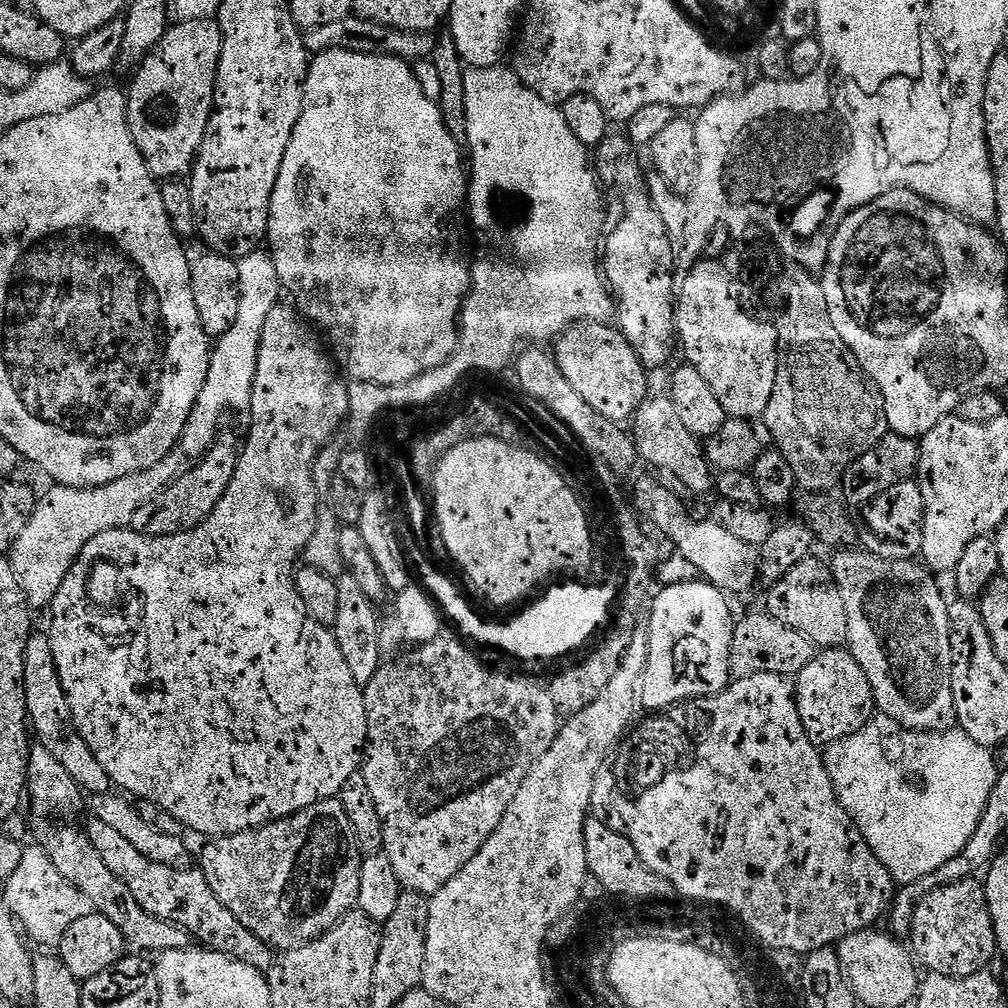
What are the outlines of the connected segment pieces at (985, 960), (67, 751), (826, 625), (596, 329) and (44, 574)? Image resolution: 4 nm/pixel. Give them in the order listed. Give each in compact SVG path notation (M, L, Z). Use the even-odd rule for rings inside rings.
M969 878L947 884L941 888L933 888L932 891L927 892L914 910L910 933L911 940L910 948L915 959L923 967L925 964L925 969L928 972L937 972L947 976L973 976L976 972L985 971L991 965L988 963L991 962L992 955L997 955L998 945L983 883L979 879L976 881L976 878Z
M40 630L33 631L26 642L26 654L24 655L24 689L26 690L28 722L31 731L34 733L35 743L39 747L45 748L70 773L70 778L74 778L76 785L85 793L91 794L92 796L109 795L114 788L110 774L106 774L106 770L102 770L102 762L98 762L98 758L94 758L90 746L86 746L82 734L76 729L76 723L70 714L70 702L66 698L66 694L62 690L62 682L58 678L58 666L54 662L52 637L45 633L43 636Z
M813 554L806 557L790 574L786 574L778 583L771 585L768 591L768 615L782 622L787 628L798 630L814 642L817 649L844 648L848 643L848 623L846 622L846 602L838 590L831 567L824 564Z
M584 322L579 326L567 328L566 331L560 333L555 341L554 355L557 364L560 365L560 372L567 375L571 384L582 394L582 398L598 414L604 418L609 418L610 421L619 424L631 421L635 417L637 410L648 400L652 390L648 380L648 376L650 376L649 371L637 354L635 354L634 348L630 346L625 336L615 327L606 324Z
M264 250L251 252L240 259L238 282L238 318L234 318L234 326L219 333L217 340L220 341L217 344L215 341L208 377L202 386L202 394L198 394L198 402L194 402L194 410L190 410L184 433L180 435L178 451L173 450L167 458L158 462L158 466L150 470L118 478L109 484L97 484L91 488L52 486L45 496L43 493L37 499L34 514L30 514L30 522L26 522L22 534L18 534L18 542L14 542L10 553L14 578L18 578L18 586L29 609L47 609L54 602L58 586L62 586L70 566L74 566L78 554L82 554L90 538L106 534L106 530L127 529L134 514L138 514L138 510L142 510L146 502L162 494L162 490L166 490L180 477L182 465L179 452L188 462L199 460L212 449L221 435L220 423L228 411L247 413L251 409L262 330L266 326L270 310L274 310L277 304L281 303L282 289L272 257Z

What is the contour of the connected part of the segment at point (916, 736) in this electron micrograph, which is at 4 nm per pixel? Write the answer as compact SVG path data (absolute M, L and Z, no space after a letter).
M883 714L873 715L869 724L862 726L862 730L858 730L858 734L850 734L836 744L827 745L823 757L832 783L836 785L836 796L840 799L840 805L858 826L858 830L866 838L872 853L879 858L882 866L886 866L892 879L900 886L913 884L916 880L921 880L923 876L934 874L934 870L938 870L938 866L946 866L946 862L950 862L950 858L954 858L954 854L962 854L962 846L966 846L966 842L970 842L970 838L974 838L974 830L978 830L978 822L986 810L990 790L994 790L996 785L997 772L994 768L992 749L978 745L965 732L959 730L914 732L910 728L903 728L901 724Z

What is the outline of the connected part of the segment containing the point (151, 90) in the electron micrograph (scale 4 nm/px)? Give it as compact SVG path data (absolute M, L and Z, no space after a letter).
M219 19L184 20L181 24L173 23L160 41L156 43L156 47L139 61L140 69L137 70L136 77L132 80L132 85L126 88L126 95L128 97L128 125L132 131L134 142L142 154L142 158L148 163L150 174L155 176L157 181L165 182L164 180L172 180L175 176L187 177L192 171L193 164L196 163L196 154L200 151L204 135L206 134L208 120L212 117L212 99L216 93L216 71L218 70L218 62L220 61L223 45L224 39L222 38Z

